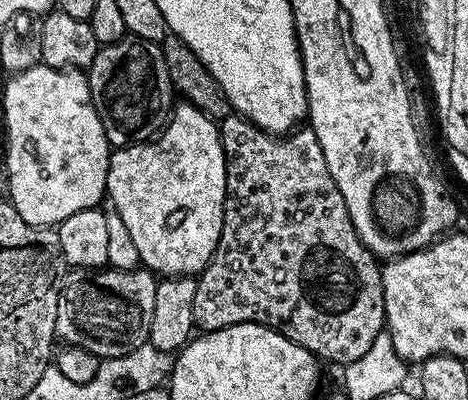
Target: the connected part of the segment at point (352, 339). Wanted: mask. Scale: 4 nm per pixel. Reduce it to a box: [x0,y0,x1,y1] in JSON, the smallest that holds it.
[193,112,385,364]

